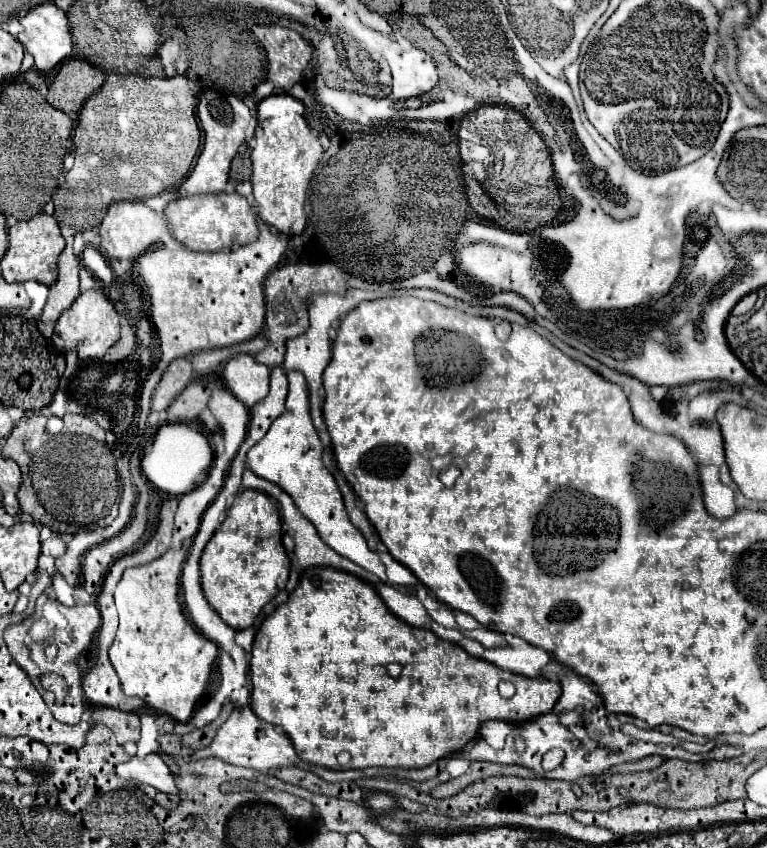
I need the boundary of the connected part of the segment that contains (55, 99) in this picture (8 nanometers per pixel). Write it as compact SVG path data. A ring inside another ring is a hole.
M71 57L61 63L61 69L47 91L47 101L67 115L75 115L87 97L105 81L105 73L87 59Z

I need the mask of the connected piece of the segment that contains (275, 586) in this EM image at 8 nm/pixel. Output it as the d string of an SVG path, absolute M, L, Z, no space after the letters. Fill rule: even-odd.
M245 489L235 497L225 521L203 549L199 565L205 599L237 631L251 627L263 605L287 583L291 561L281 545L281 535L279 511L271 499L257 489Z

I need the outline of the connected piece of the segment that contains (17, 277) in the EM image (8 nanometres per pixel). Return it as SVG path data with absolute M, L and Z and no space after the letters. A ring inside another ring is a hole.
M37 213L29 221L19 221L17 225L9 227L9 249L1 259L3 277L9 283L23 283L23 281L39 281L45 285L55 283L57 279L57 257L63 251L65 243L59 233L55 217L47 213Z

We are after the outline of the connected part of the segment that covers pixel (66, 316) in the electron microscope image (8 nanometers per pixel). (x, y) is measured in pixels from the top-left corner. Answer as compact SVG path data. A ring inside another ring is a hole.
M99 287L83 291L81 297L75 299L75 303L59 317L59 321L55 325L55 333L51 337L55 347L65 349L65 351L75 349L81 359L79 363L91 363L87 359L103 359L105 353L109 351L109 347L117 339L119 339L119 315ZM77 341L83 341L81 347L77 347Z

